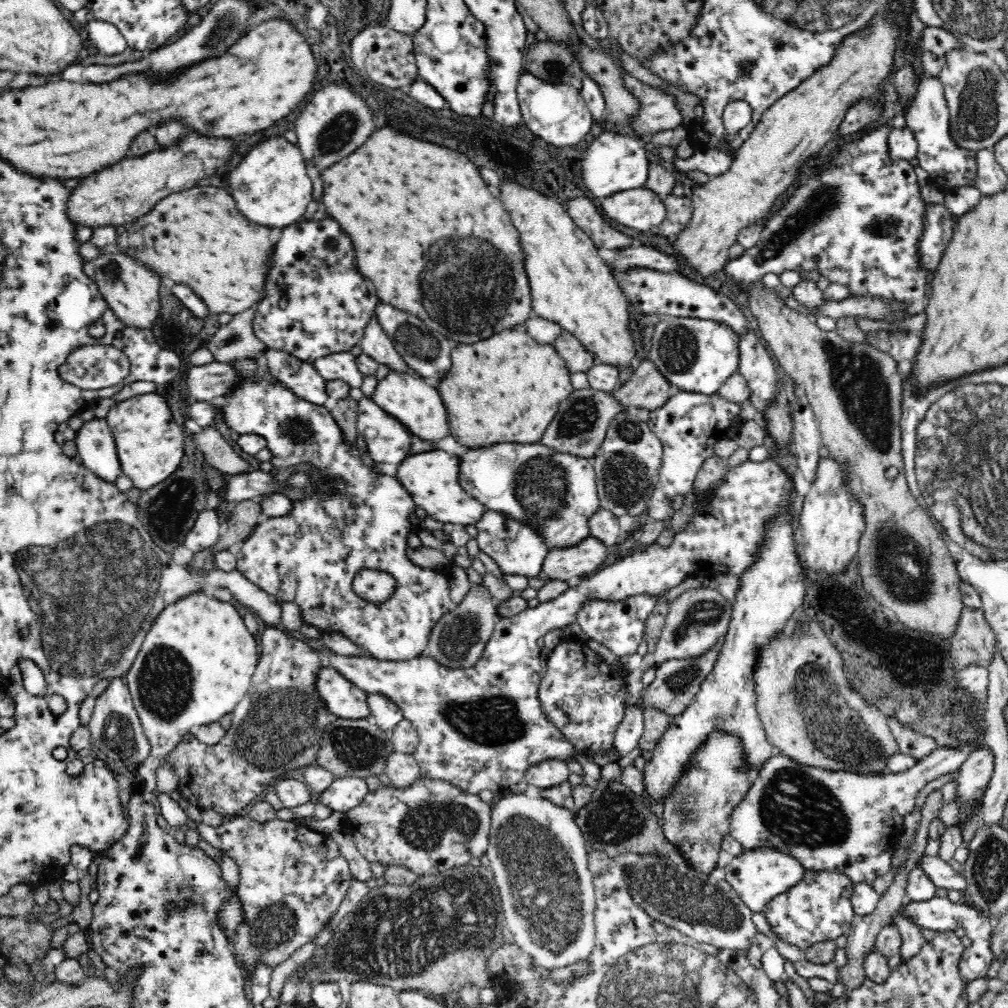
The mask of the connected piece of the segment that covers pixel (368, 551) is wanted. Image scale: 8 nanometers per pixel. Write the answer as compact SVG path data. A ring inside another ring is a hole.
M246 358L226 363L235 370L236 382L223 396L224 405L218 406L217 410L221 410L224 423L239 436L254 434L266 441L276 475L285 476L290 471L304 468L311 472L313 483L302 500L292 501L293 508L288 514L262 518L254 526L248 538L242 540L235 569L278 603L296 604L304 623L316 626L323 633L344 635L370 657L387 661L417 658L427 648L433 626L456 604L451 598L445 572L420 567L406 555L408 535L414 532L411 518L417 509L412 495L397 475L379 472L367 450L358 449L356 443L347 443L342 429L326 407L300 398L275 376L264 377L257 360ZM362 569L380 570L394 578L394 592L384 602L376 604L354 592L354 577Z

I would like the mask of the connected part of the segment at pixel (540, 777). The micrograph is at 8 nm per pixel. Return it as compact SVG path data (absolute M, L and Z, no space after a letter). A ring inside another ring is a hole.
M546 759L530 766L525 780L542 790L559 786L562 782L569 780L569 775L566 761Z

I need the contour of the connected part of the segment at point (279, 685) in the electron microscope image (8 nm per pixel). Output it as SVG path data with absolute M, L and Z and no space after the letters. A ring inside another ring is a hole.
M273 626L264 630L261 647L251 688L234 707L233 720L224 738L216 745L206 745L189 733L164 757L163 762L170 765L179 778L176 793L201 811L212 809L223 816L235 816L254 798L258 798L262 791L270 789L274 785L272 780L277 782L281 775L290 770L313 764L320 746L323 746L321 739L325 737L327 726L336 718L330 715L316 693L314 682L320 670L318 651L308 646L306 640Z

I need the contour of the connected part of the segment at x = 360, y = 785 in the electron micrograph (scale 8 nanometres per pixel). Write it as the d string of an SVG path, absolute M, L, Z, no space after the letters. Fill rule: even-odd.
M348 775L335 780L328 790L320 793L320 800L333 812L344 813L360 806L369 792L364 778Z

